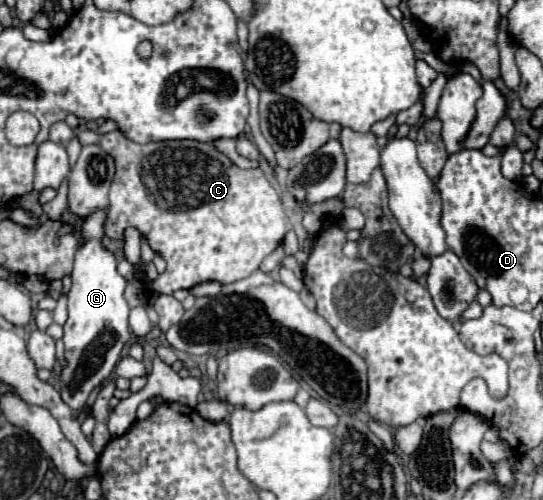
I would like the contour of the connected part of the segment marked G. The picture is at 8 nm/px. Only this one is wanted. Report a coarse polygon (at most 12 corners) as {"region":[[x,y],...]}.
{"region":[[81,227],[59,393],[73,413],[129,341],[127,281],[101,243]]}

